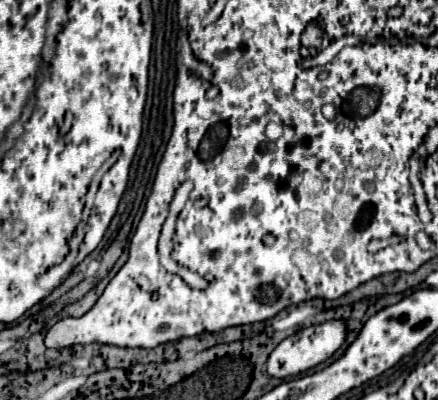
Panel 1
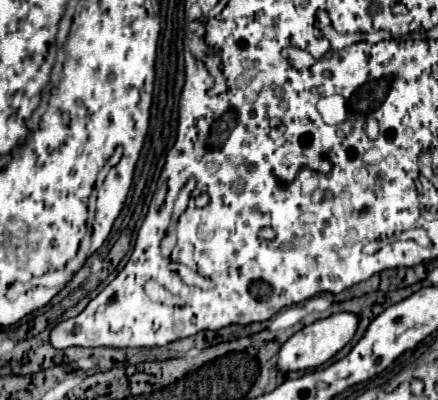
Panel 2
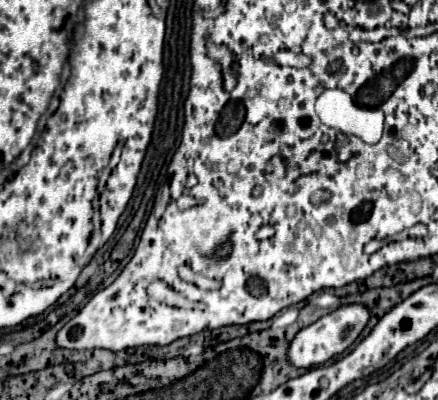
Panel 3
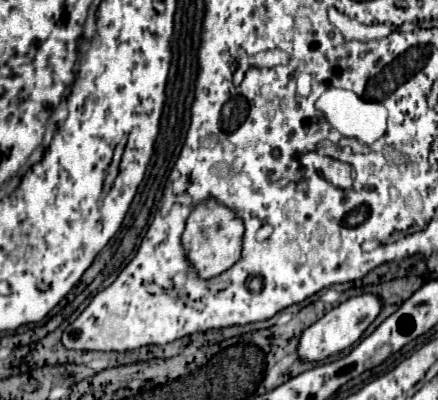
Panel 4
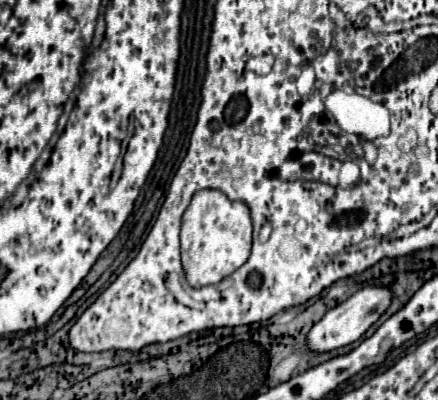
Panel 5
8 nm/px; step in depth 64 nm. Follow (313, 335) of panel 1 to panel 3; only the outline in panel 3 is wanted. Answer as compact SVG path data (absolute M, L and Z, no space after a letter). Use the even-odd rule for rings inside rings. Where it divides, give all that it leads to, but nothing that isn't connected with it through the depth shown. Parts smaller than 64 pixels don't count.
M360 304L342 306L342 308L338 308L338 310L322 316L314 324L302 328L294 336L294 340L290 342L288 352L286 352L286 358L296 368L314 368L314 366L320 366L326 360L330 360L332 356L344 352L358 338L358 334L368 324L368 320L370 320L370 310L366 306L360 306Z

